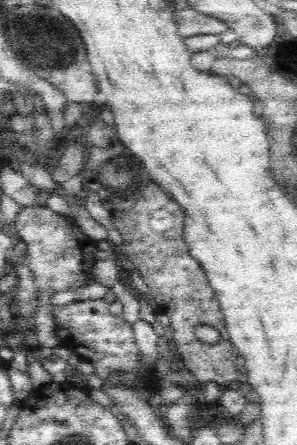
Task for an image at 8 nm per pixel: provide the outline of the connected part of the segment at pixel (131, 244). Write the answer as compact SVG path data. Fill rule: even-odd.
M150 180L141 197L127 210L111 212L113 227L123 238L122 249L138 268L154 301L156 313L163 313L171 322L173 333L170 341L181 357L183 367L191 373L195 381L204 386L209 381L217 381L225 388L226 384L239 379L235 360L238 355L230 342L221 306L201 264L191 257L187 242L184 240L185 223L183 208L175 205L173 199L158 183ZM197 325L210 325L218 329L221 341L207 345L195 338L193 329Z

